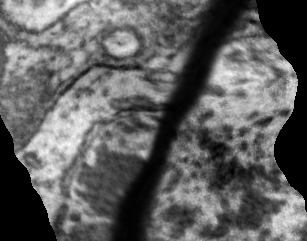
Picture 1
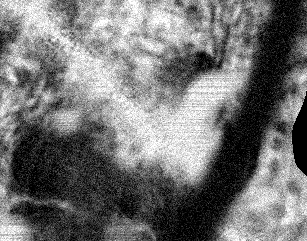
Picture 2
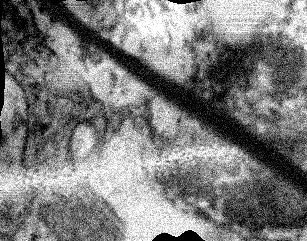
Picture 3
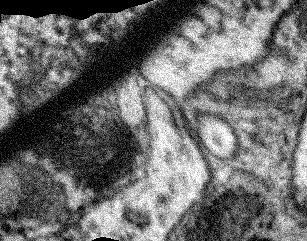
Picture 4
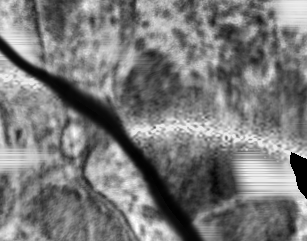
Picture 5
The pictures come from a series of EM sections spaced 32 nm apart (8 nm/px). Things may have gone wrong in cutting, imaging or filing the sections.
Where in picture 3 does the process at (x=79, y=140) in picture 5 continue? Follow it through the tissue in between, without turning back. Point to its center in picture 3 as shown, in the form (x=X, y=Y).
(x=83, y=140)

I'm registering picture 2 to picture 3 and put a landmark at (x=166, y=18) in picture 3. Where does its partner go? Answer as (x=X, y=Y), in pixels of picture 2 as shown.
(x=150, y=5)

